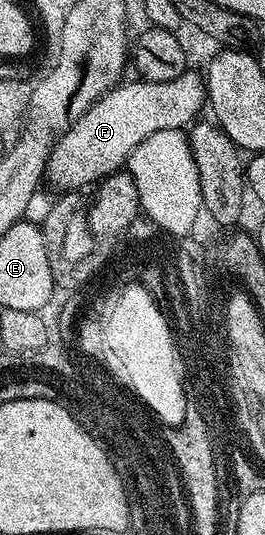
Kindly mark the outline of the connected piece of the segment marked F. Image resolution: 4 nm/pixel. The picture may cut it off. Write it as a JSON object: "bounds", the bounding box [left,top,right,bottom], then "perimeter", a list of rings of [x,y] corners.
{"bounds":[44,72,206,192],"perimeter":[[[186,72],[175,76],[175,80],[166,82],[136,81],[125,80],[113,89],[107,90],[94,106],[89,107],[88,112],[78,122],[73,123],[73,127],[62,138],[58,138],[53,145],[53,151],[49,153],[49,162],[45,166],[44,177],[47,182],[58,186],[61,192],[77,192],[83,188],[80,186],[89,186],[94,181],[93,186],[98,180],[104,180],[120,171],[128,163],[133,149],[143,144],[147,136],[164,130],[184,131],[190,124],[198,121],[200,114],[197,113],[201,109],[203,111],[206,109],[205,79],[200,73]]]}

